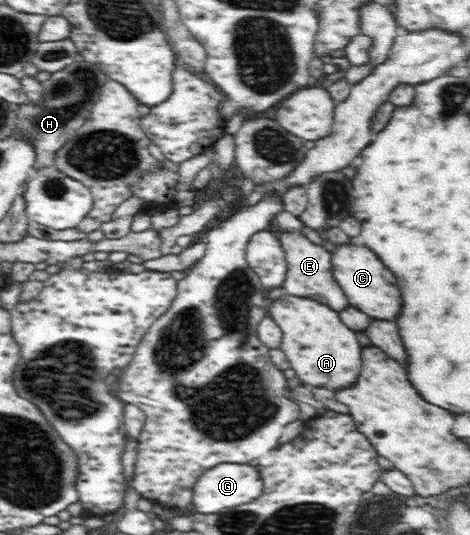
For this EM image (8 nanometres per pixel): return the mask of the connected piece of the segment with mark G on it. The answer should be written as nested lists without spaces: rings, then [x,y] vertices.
[[[225,463],[225,465],[213,466],[213,471],[207,471],[201,475],[201,479],[197,481],[197,487],[195,487],[193,507],[197,513],[219,513],[225,507],[239,507],[239,505],[251,503],[263,493],[263,479],[254,466]]]

